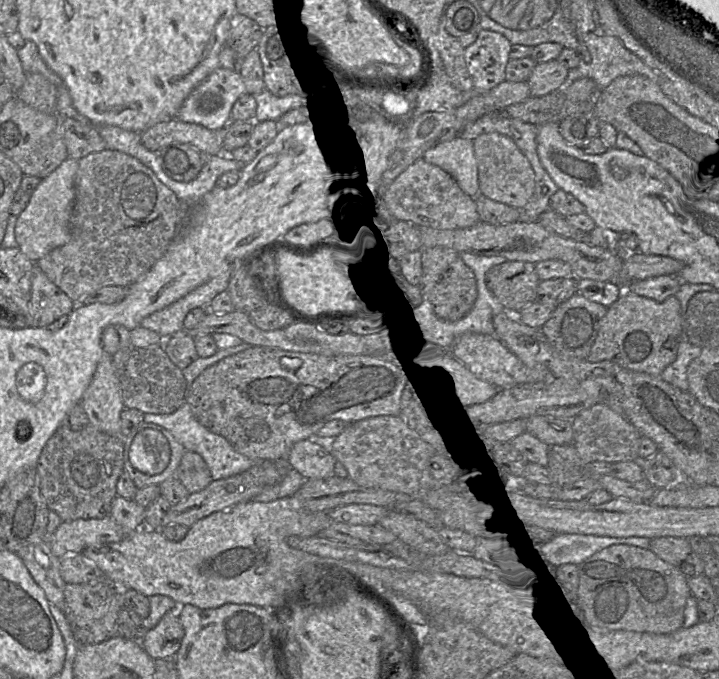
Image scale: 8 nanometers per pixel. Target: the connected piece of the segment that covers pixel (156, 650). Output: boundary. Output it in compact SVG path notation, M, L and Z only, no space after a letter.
M178 609L167 612L157 623L157 625L148 630L140 644L146 654L153 660L163 658L173 658L181 646L184 637L184 629L178 616Z

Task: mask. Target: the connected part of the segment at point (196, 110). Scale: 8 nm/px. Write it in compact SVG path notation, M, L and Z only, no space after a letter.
M217 68L189 94L175 118L210 130L224 129L231 121L234 103L244 94L246 94L246 87L240 73L226 68Z

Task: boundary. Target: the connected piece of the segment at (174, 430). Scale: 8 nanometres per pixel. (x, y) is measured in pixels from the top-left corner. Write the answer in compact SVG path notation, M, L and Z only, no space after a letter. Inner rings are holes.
M184 403L182 406L180 406L175 412L170 414L150 414L150 413L144 413L143 415L143 422L145 423L153 423L156 425L159 425L166 430L168 430L172 436L181 444L184 446L184 448L188 451L196 452L198 453L206 462L208 465L208 468L211 472L211 477L213 481L225 479L237 474L240 474L252 466L254 466L259 461L264 460L253 460L247 456L244 456L237 452L232 444L223 436L218 435L209 429L207 429L205 426L203 426L193 415L192 410L188 403Z

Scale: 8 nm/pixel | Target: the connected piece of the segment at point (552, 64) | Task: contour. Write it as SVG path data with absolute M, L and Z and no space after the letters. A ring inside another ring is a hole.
M557 60L537 64L526 81L531 97L542 97L560 90L565 84L568 71Z

